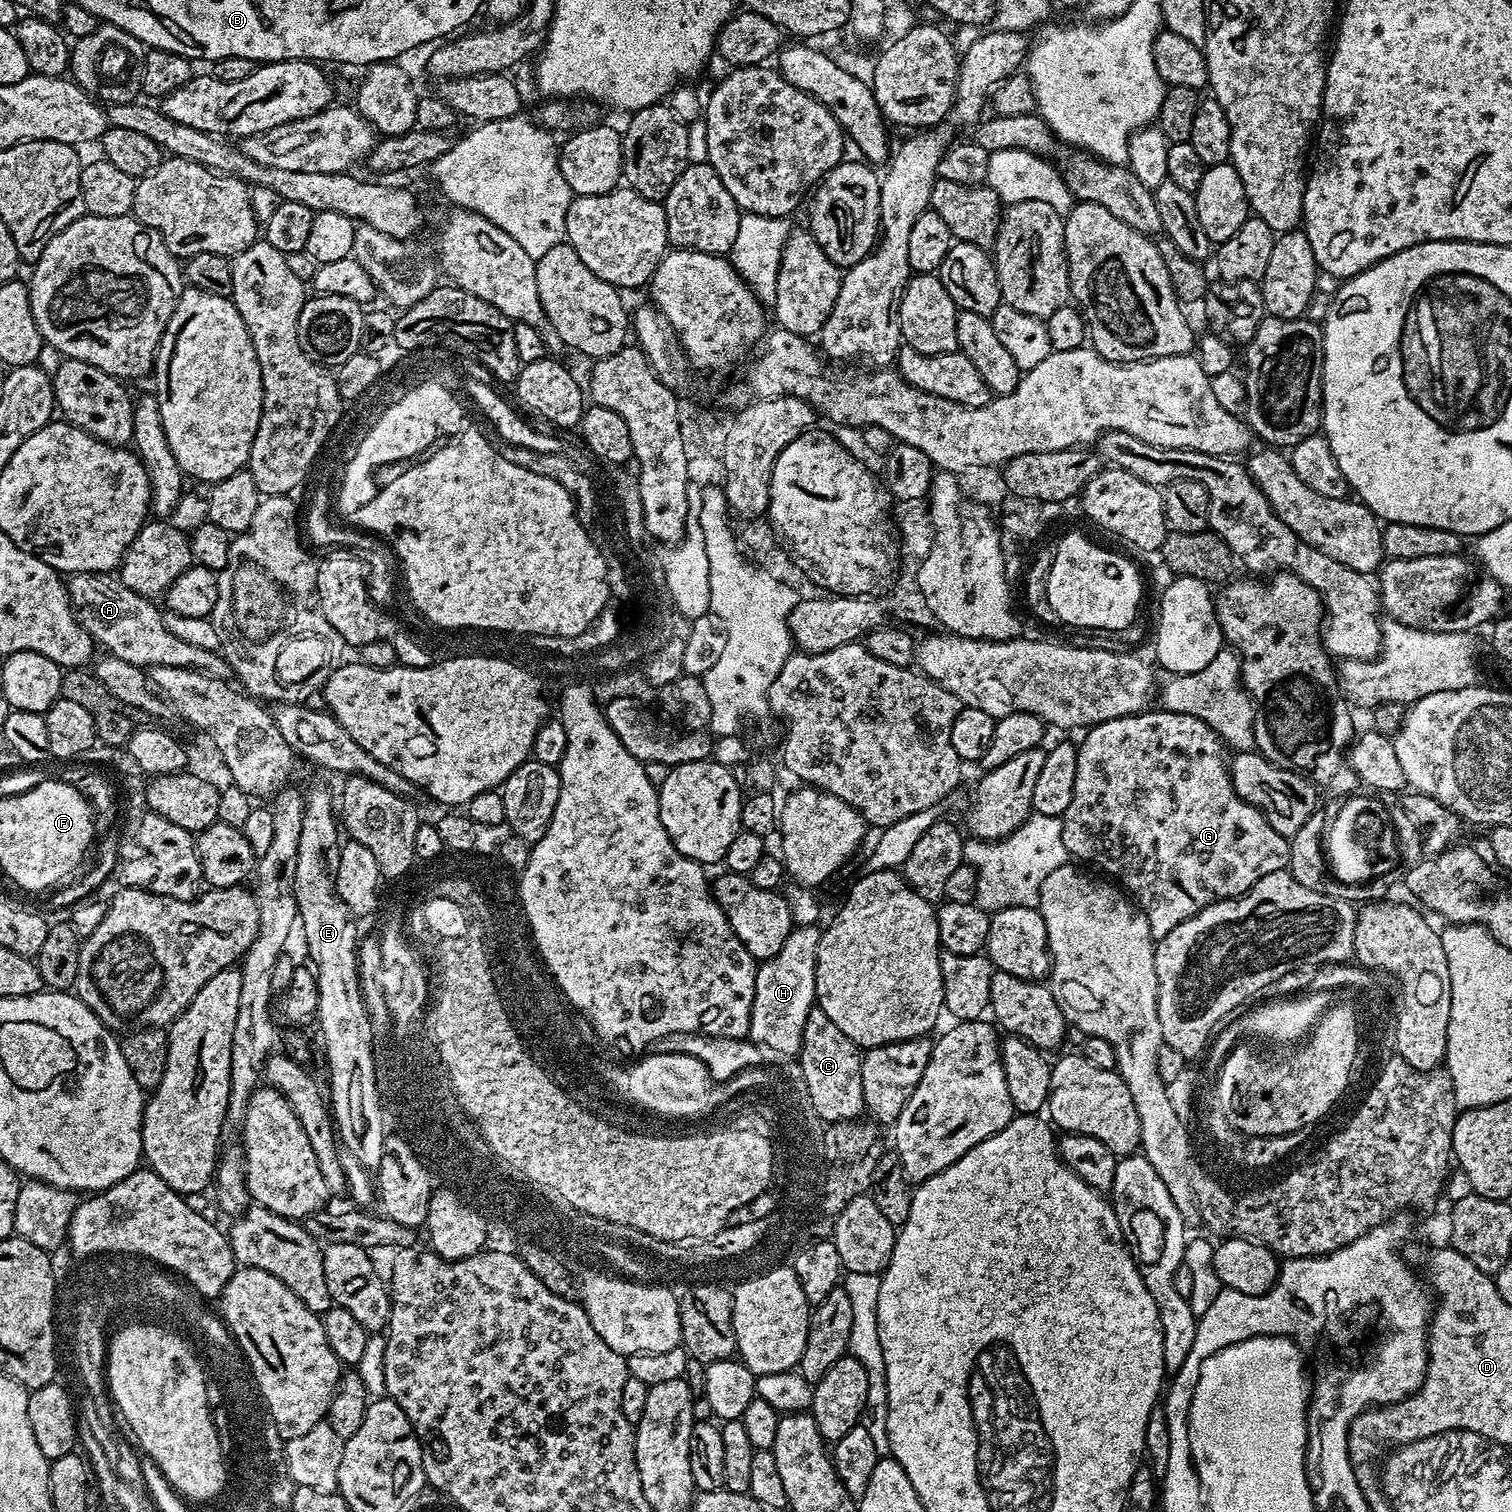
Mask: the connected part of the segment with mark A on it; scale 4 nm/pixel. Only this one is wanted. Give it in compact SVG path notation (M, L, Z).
M74 572L67 577L68 601L76 621L88 634L92 636L97 645L104 647L103 651L110 656L122 658L122 662L130 662L134 666L151 670L162 666L178 666L179 668L196 668L200 672L207 672L210 676L221 678L229 675L230 669L227 660L219 651L202 650L199 646L190 646L182 638L172 634L168 629L165 613L155 608L153 601L142 594L134 594L130 586L123 584L115 575L107 572Z

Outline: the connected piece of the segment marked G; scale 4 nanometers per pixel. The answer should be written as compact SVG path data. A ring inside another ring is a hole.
M1145 710L1136 713L1135 716L1123 716L1101 724L1093 724L1083 733L1084 741L1079 741L1076 749L1078 778L1074 778L1074 798L1070 798L1070 806L1066 806L1062 817L1062 842L1066 846L1069 857L1077 861L1085 860L1088 864L1097 864L1102 871L1109 872L1104 874L1122 885L1123 891L1130 894L1140 911L1146 914L1146 922L1150 922L1150 934L1153 941L1158 941L1166 938L1166 934L1170 934L1174 926L1186 922L1186 918L1198 914L1198 910L1210 906L1214 901L1232 900L1235 896L1249 892L1254 882L1266 878L1266 874L1285 871L1288 867L1290 840L1289 837L1278 834L1278 830L1274 830L1274 826L1270 826L1270 822L1266 822L1264 815L1254 806L1238 798L1232 785L1230 764L1226 756L1224 760L1226 745L1215 730L1206 722L1202 722L1202 718L1194 718L1190 714L1152 711Z

